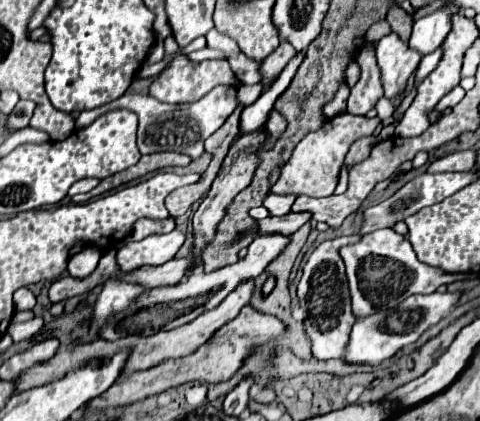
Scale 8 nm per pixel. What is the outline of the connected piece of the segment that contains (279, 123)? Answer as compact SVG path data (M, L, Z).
M273 109L269 115L268 121L266 123L266 128L270 133L270 141L273 143L273 138L279 136L280 132L285 131L287 127L287 121L280 113L276 113Z

